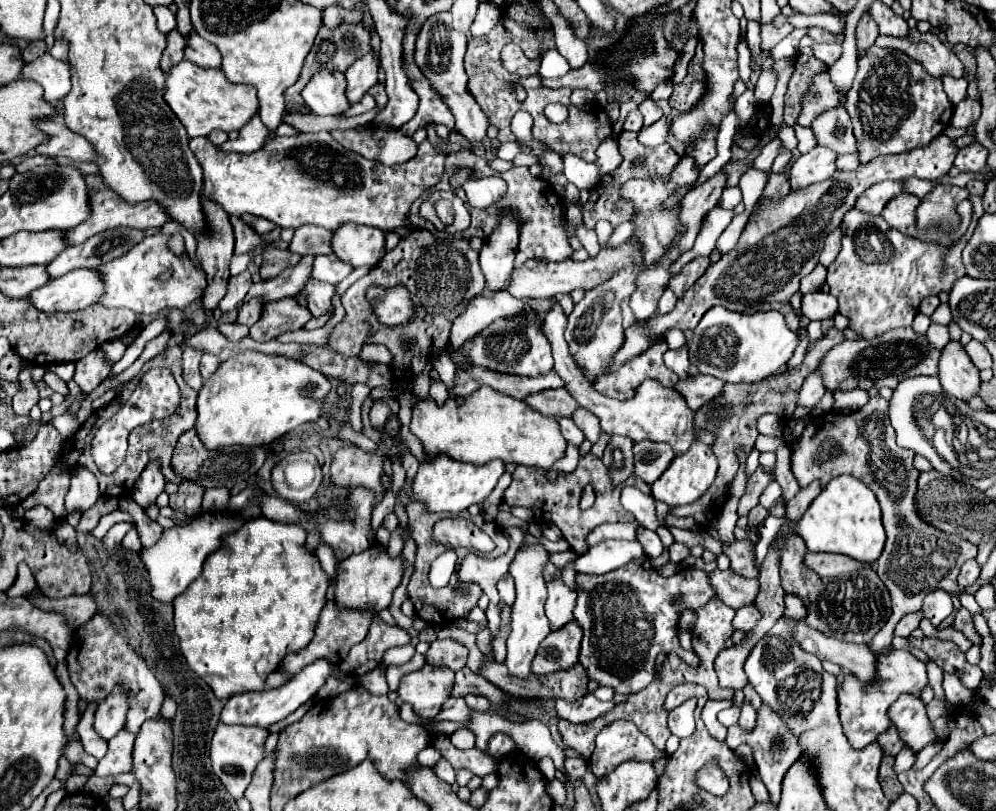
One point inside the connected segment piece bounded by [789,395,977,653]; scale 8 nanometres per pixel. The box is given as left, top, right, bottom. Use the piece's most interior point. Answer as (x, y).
(917, 558)

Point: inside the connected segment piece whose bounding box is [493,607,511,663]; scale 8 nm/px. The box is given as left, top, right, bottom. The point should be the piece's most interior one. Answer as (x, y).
(499, 642)

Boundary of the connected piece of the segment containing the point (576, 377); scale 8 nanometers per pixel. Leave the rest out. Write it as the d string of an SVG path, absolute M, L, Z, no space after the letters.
M551 309L545 315L545 323L549 325L549 341L551 341L552 356L554 359L554 368L557 373L563 377L563 381L567 381L565 389L569 393L573 393L573 397L581 403L581 407L589 409L593 415L599 417L601 421L601 429L605 433L615 433L615 435L625 435L629 439L643 441L643 439L651 439L651 441L665 441L673 447L675 453L685 453L691 445L691 441L695 439L695 429L693 429L693 411L689 409L685 397L681 393L677 393L675 389L663 387L659 381L649 379L645 383L639 385L637 389L637 397L627 399L627 401L619 401L619 399L611 399L605 397L601 393L597 393L591 387L591 381L585 381L585 377L581 377L573 357L569 355L567 349L567 341L563 337L565 333L565 325L567 325L567 317L561 313L561 309Z

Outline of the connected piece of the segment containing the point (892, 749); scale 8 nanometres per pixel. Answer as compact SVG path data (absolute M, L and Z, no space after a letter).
M891 727L877 737L877 743L881 745L883 753L885 755L891 755L891 757L895 757L905 747L905 745L901 745L901 739L897 737L897 731L893 731Z

